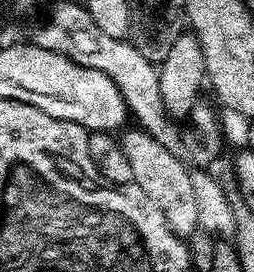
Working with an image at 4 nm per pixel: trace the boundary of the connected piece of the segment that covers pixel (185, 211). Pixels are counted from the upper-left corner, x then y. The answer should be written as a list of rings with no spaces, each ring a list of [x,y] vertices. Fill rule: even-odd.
[[[139,128],[125,129],[124,138],[119,139],[122,152],[130,162],[132,182],[146,192],[147,198],[154,203],[154,208],[166,216],[166,224],[179,238],[187,239],[188,234],[197,233],[198,207],[194,201],[194,188],[190,185],[191,171],[185,159],[179,153],[162,148],[154,136],[150,136]],[[128,130],[128,131],[127,131]]]

